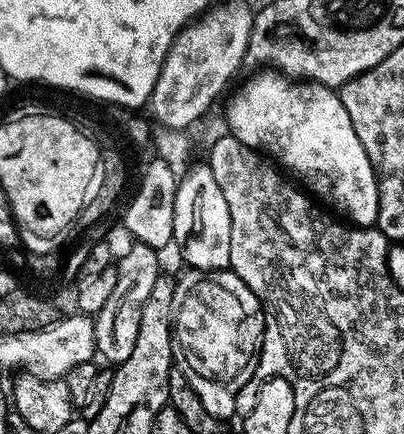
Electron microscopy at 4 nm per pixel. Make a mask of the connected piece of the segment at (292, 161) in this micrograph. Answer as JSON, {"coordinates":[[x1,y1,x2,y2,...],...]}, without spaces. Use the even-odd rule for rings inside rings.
{"coordinates":[[261,70,251,74,228,102,227,124,231,127,228,128,230,135,236,136,245,146,266,154,288,173,295,172,294,179,312,197,318,198,328,209,336,208,331,209,336,213,344,212,339,214,352,225,371,226,378,221,379,184,375,180,369,154,365,154,365,146,361,146,361,138,357,138,357,130,353,130,353,122,349,122,349,114,339,100,338,91,323,84,296,80,274,70]]}

